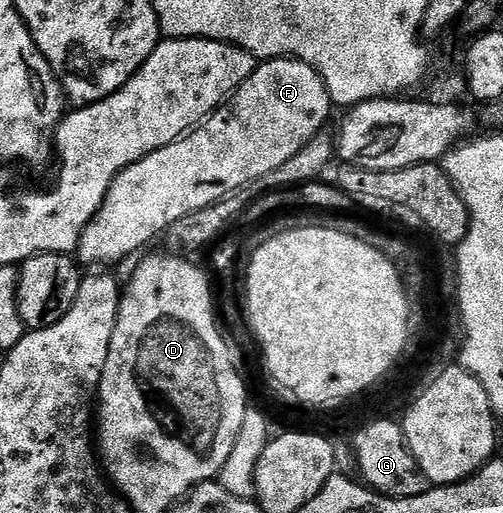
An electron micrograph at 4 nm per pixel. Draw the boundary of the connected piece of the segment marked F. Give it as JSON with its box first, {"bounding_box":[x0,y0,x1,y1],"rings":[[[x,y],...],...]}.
{"bounding_box":[76,59,332,269],"rings":[[[267,59],[259,62],[237,91],[207,119],[203,119],[189,135],[172,145],[156,149],[148,157],[128,165],[112,181],[98,212],[88,221],[80,237],[76,259],[86,269],[106,269],[109,263],[118,263],[129,255],[137,256],[142,246],[158,234],[169,232],[180,217],[188,217],[196,209],[210,207],[233,191],[248,186],[252,181],[280,169],[284,161],[296,157],[313,135],[319,134],[330,115],[332,104],[326,82],[299,59]]]}

